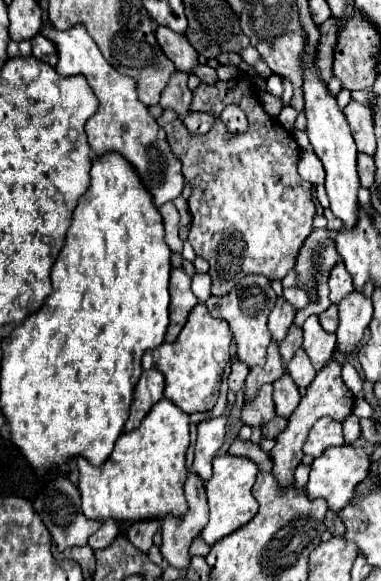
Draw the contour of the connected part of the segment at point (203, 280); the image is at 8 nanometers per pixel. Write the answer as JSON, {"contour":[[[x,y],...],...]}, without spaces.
{"contour":[[[196,273],[196,275],[192,277],[192,293],[194,293],[200,301],[206,301],[206,299],[210,297],[210,275],[208,275],[208,273],[204,273],[204,275]]]}

